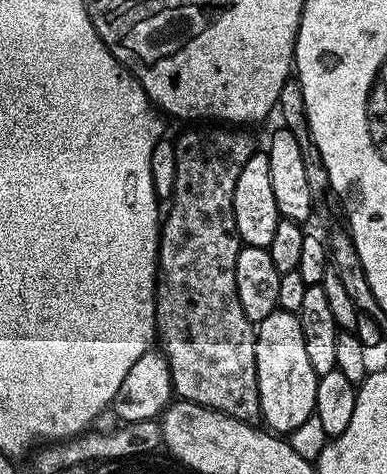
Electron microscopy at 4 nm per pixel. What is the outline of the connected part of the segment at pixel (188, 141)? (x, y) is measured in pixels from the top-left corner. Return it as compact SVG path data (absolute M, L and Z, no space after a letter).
M210 123L205 127L186 127L179 135L178 141L173 142L176 151L176 183L174 196L169 198L170 210L166 213L166 221L161 222L158 234L158 283L154 286L154 328L156 341L160 352L166 356L166 362L172 375L174 392L181 400L191 401L218 413L227 413L241 421L257 422L260 417L260 395L256 383L256 347L254 346L255 322L244 315L244 307L240 307L240 295L236 295L236 255L241 251L243 243L236 231L236 215L232 207L232 195L236 191L236 179L240 179L240 171L248 159L256 152L256 145L249 137L247 130L242 127L223 127L218 123Z

